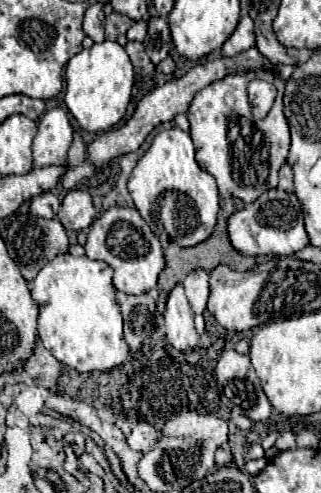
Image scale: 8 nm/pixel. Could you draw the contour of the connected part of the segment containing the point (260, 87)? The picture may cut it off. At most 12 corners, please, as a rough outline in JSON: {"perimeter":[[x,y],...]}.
{"perimeter":[[251,80],[249,100],[257,118],[275,98],[273,84]]}

